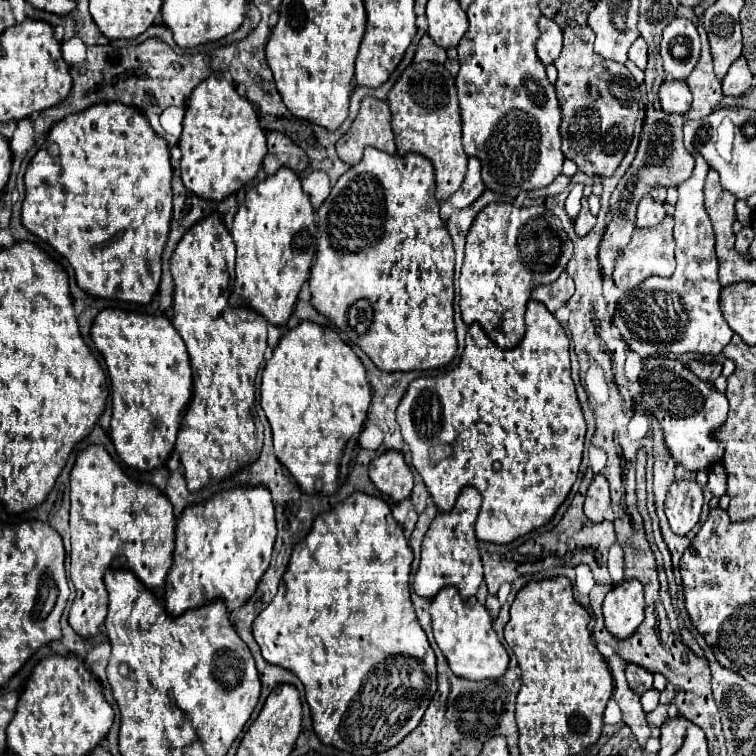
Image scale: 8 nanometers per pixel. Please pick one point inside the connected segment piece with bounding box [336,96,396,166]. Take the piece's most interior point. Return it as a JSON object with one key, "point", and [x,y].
{"point":[372,125]}

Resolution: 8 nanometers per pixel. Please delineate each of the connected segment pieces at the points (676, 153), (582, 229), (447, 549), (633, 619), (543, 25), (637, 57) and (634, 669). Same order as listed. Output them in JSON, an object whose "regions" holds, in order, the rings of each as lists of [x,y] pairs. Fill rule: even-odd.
{"regions":[[[[644,126],[640,136],[640,146],[636,152],[636,158],[632,160],[626,174],[620,178],[616,190],[610,196],[610,210],[606,216],[606,230],[604,238],[600,242],[600,268],[604,276],[612,276],[614,262],[618,260],[618,254],[622,254],[622,248],[626,248],[626,242],[630,242],[632,226],[636,224],[636,206],[642,200],[642,196],[650,194],[656,186],[678,186],[688,178],[694,170],[694,158],[692,154],[682,146],[682,126]]],[[[584,196],[582,198],[582,210],[580,210],[578,218],[574,220],[574,230],[576,230],[578,236],[586,236],[594,228],[594,224],[596,224],[596,218],[590,214],[590,210],[588,210],[588,198]]],[[[464,486],[454,508],[446,514],[438,514],[422,542],[420,564],[414,574],[414,592],[424,598],[434,598],[444,586],[456,586],[462,598],[470,598],[478,592],[482,582],[482,562],[478,552],[478,538],[474,532],[474,520],[480,510],[482,496],[474,486]]],[[[624,580],[604,598],[606,630],[616,638],[630,638],[644,620],[644,588],[638,580]]],[[[546,16],[540,18],[540,38],[536,42],[538,58],[548,66],[554,64],[558,54],[562,52],[562,30]]],[[[638,38],[632,46],[630,46],[630,52],[628,52],[628,60],[632,60],[640,70],[646,68],[646,42],[642,38]]],[[[628,664],[628,666],[626,666],[626,678],[628,678],[630,688],[632,688],[638,696],[642,696],[646,690],[652,688],[652,674],[650,674],[646,668],[642,668],[642,666]]]]}

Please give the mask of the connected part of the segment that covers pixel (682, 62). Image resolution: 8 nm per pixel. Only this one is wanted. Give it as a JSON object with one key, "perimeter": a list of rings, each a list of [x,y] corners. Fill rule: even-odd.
{"perimeter":[[[674,18],[662,34],[660,56],[668,74],[676,80],[686,80],[700,56],[700,36],[696,26],[686,18]]]}

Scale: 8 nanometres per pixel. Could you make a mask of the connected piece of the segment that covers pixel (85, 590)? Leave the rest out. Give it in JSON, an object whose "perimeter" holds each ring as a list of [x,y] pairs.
{"perimeter":[[[90,444],[86,450],[78,452],[74,468],[70,472],[70,534],[72,534],[72,554],[70,554],[70,578],[76,588],[76,598],[70,608],[68,622],[82,638],[94,636],[106,618],[108,594],[104,588],[104,570],[116,566],[134,572],[148,588],[164,586],[168,568],[172,564],[174,550],[174,516],[172,504],[156,486],[140,484],[128,478],[122,468],[112,460],[104,446]]]}

